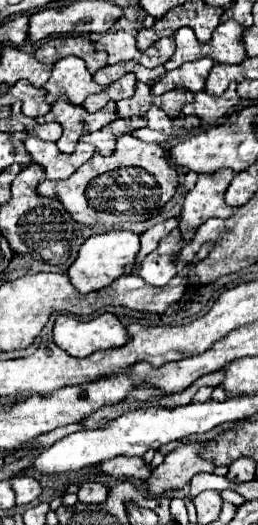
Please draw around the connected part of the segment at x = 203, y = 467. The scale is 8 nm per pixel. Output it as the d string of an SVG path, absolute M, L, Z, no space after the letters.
M186 444L172 450L146 480L148 492L152 496L160 496L164 492L184 488L192 476L200 472L212 472L214 464L210 460L202 460L202 456L196 456L200 450L200 444Z

